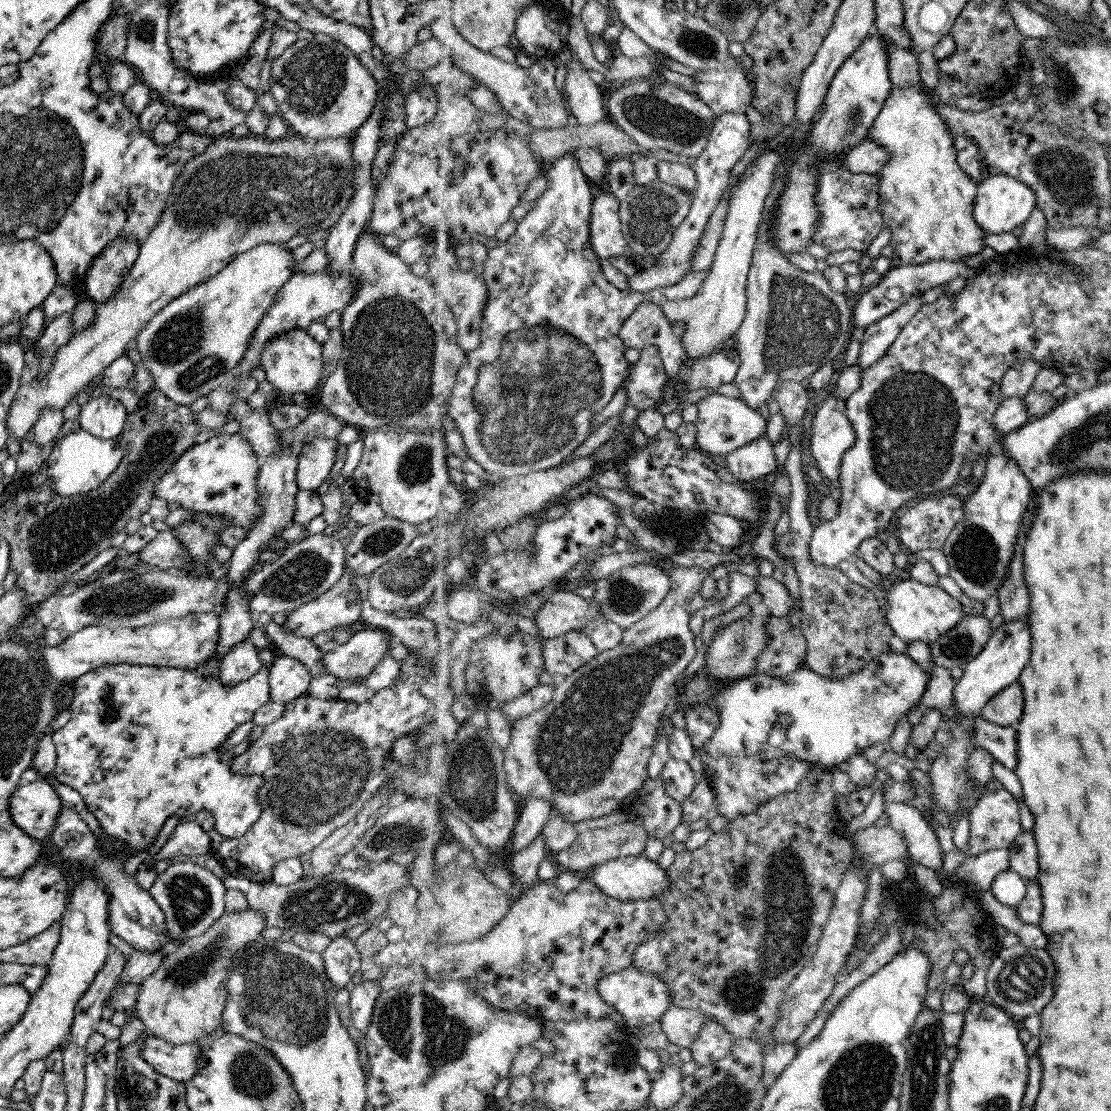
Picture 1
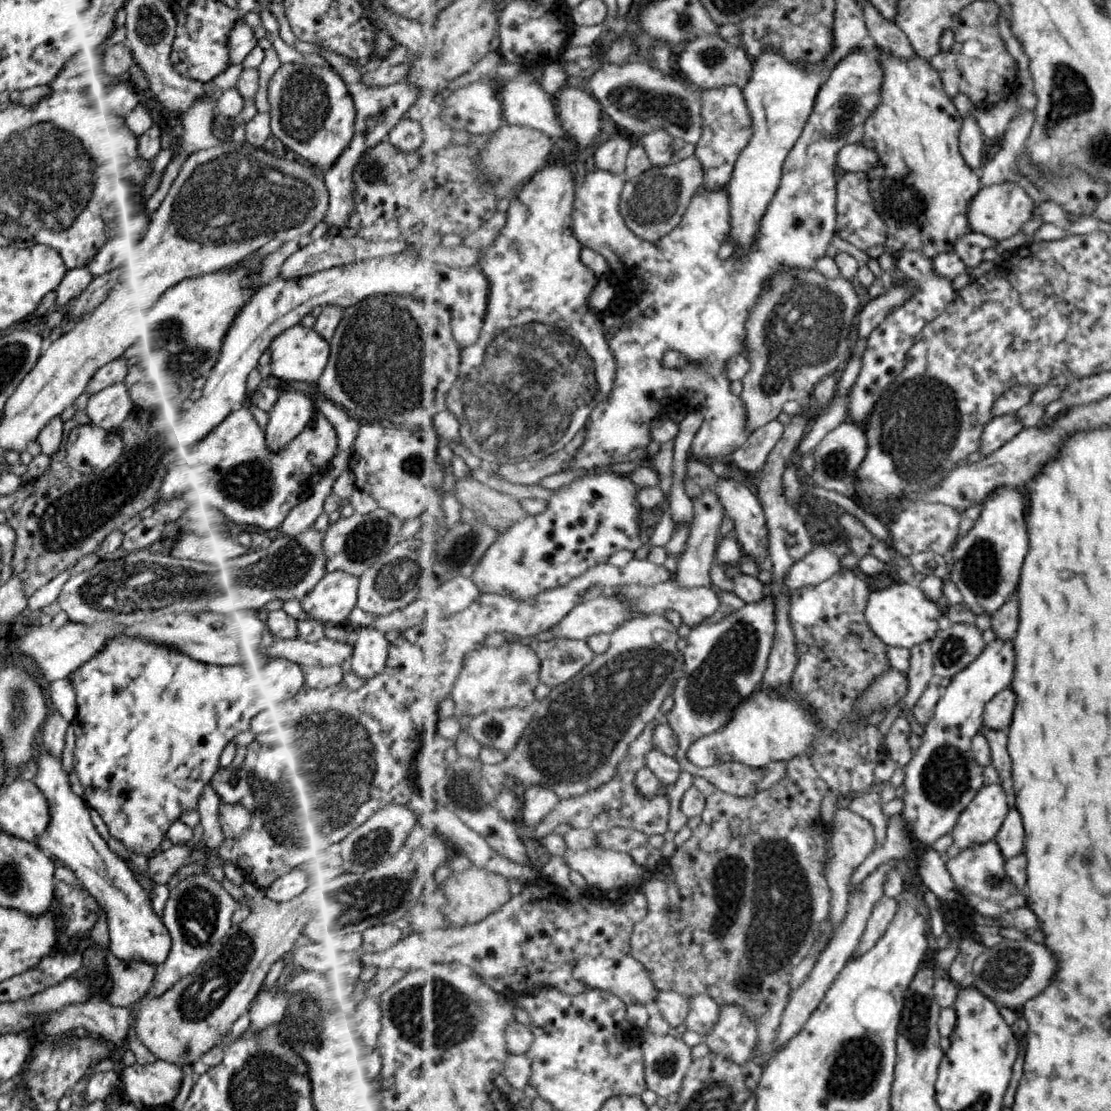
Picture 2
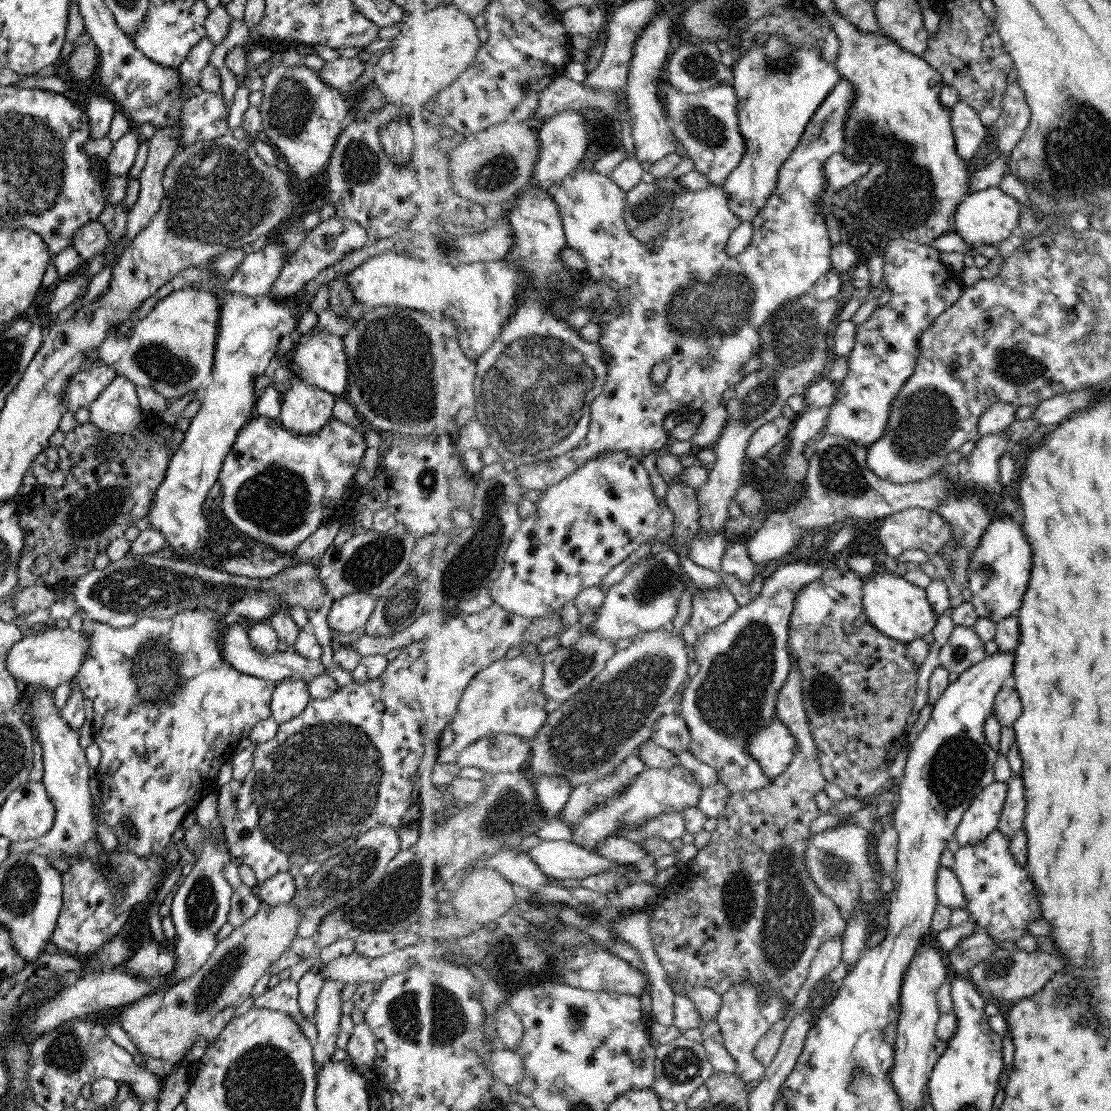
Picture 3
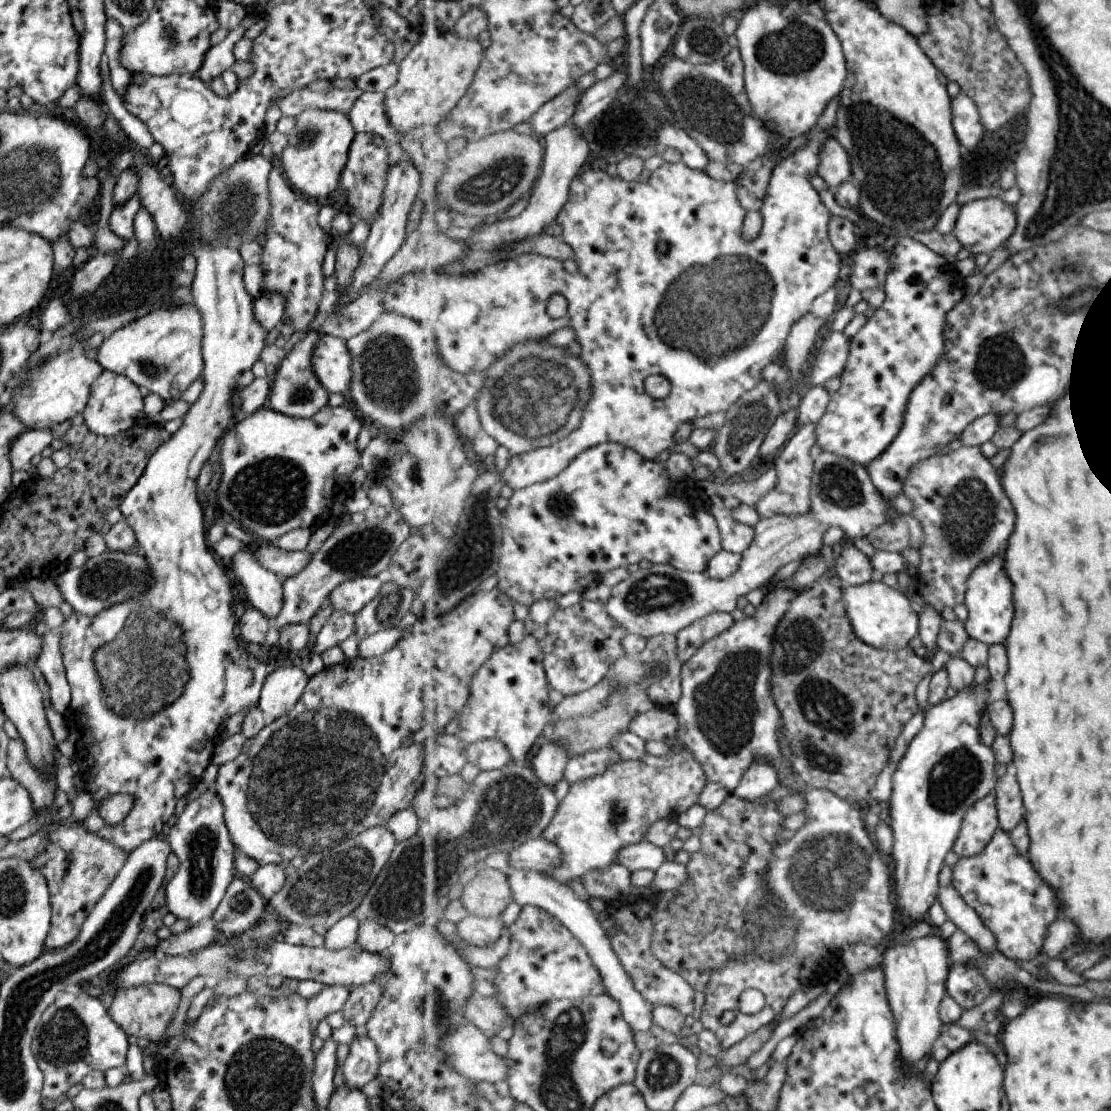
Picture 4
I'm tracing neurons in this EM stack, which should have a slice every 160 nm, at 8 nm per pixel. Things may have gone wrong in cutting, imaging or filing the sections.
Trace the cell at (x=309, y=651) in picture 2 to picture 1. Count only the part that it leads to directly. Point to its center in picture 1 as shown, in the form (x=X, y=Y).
(x=355, y=659)

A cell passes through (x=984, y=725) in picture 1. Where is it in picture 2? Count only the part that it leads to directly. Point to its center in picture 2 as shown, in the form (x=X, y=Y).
(x=999, y=741)

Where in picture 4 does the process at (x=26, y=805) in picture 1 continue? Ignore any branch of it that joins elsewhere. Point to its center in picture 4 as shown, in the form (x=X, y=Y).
(x=6, y=806)

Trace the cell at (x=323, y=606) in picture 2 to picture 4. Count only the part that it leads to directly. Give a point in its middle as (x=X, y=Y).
(x=350, y=597)

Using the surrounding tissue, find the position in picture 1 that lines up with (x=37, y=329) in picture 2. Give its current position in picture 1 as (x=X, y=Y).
(x=27, y=334)

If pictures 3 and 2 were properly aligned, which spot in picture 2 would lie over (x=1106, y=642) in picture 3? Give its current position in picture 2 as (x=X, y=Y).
(x=1097, y=647)

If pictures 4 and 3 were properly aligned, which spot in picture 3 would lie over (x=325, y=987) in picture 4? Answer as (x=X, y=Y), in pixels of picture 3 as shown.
(x=321, y=990)

